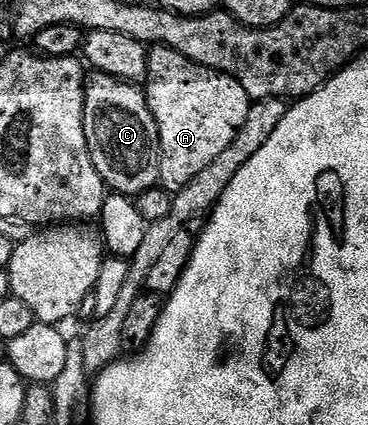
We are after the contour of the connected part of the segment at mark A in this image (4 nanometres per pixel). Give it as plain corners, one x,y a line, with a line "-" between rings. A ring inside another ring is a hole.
153,46
149,48
147,74
143,91
155,114
161,139
160,187
177,193
195,174
207,170
239,134
247,122
251,103
247,90
233,76
191,62
179,50

